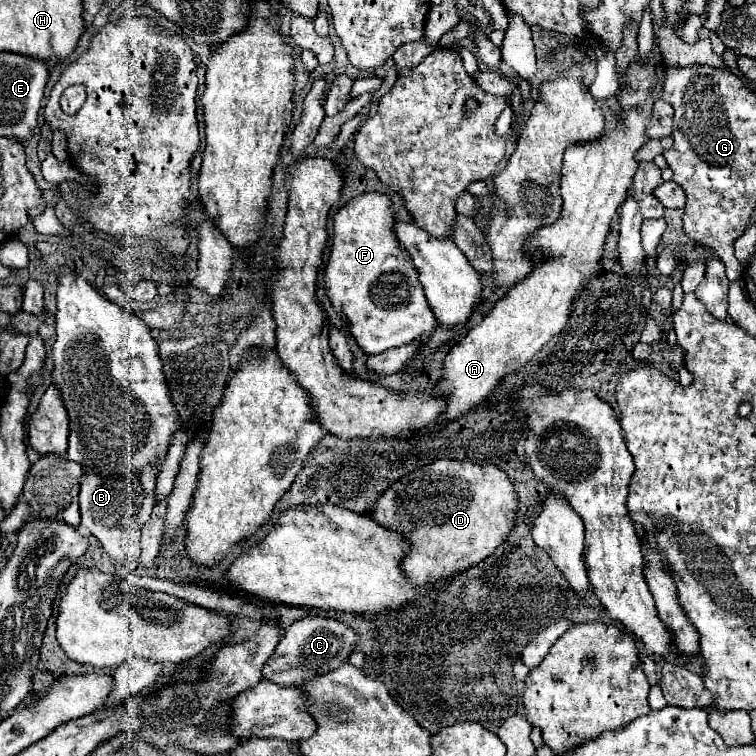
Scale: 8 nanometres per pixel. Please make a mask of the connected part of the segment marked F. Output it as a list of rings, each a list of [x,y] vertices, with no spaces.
[[[364,193],[348,201],[336,215],[334,215],[334,243],[332,253],[326,265],[326,287],[328,297],[336,309],[336,313],[348,319],[348,329],[358,345],[368,353],[376,355],[392,347],[406,345],[418,337],[430,335],[438,321],[432,307],[426,301],[424,289],[418,281],[418,271],[410,255],[400,245],[394,229],[396,229],[396,213],[392,209],[392,201],[384,193]]]

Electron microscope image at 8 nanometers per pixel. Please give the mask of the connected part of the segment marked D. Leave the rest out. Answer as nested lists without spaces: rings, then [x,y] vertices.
[[[444,458],[428,463],[428,469],[414,469],[394,481],[376,499],[368,515],[380,527],[400,533],[410,543],[410,551],[402,559],[402,573],[406,575],[406,579],[414,587],[432,587],[440,579],[450,579],[480,563],[484,557],[492,555],[514,527],[516,505],[518,497],[514,485],[496,465],[478,465],[470,461]]]

